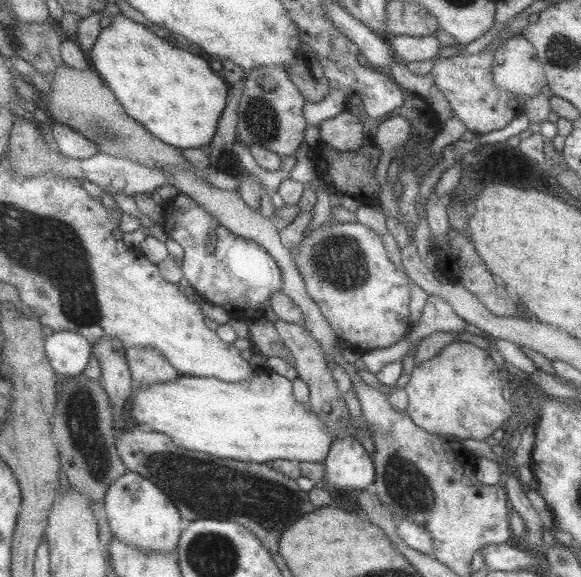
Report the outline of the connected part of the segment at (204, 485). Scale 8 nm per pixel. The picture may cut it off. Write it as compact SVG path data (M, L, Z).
M136 426L131 430L121 430L116 435L116 438L114 437L114 446L116 449L116 454L119 456L119 459L122 461L122 464L126 467L126 469L138 473L139 475L142 475L145 479L152 481L173 502L173 505L175 505L175 507L177 508L181 519L186 519L187 521L195 521L195 519L216 519L219 521L223 520L239 523L239 525L247 528L247 531L251 531L251 533L253 533L253 535L257 537L257 540L271 551L278 551L277 545L279 541L277 541L277 537L281 535L281 531L283 531L283 529L285 529L287 525L291 525L291 523L293 523L293 521L297 521L297 519L299 519L301 515L311 513L315 509L311 505L311 503L309 503L308 492L299 489L297 484L295 484L295 480L289 479L288 477L285 477L285 475L283 475L282 473L271 469L267 463L235 461L234 459L213 457L205 453L186 450L177 447L176 445L173 445L171 438L167 437L164 433L157 433L155 431L151 431L150 429L142 428L140 426Z

